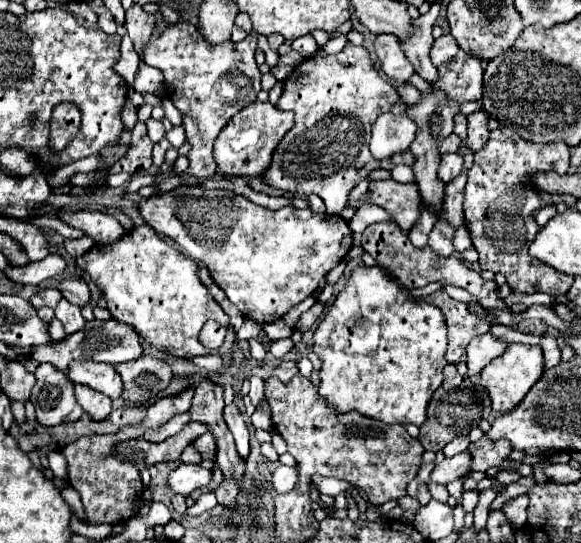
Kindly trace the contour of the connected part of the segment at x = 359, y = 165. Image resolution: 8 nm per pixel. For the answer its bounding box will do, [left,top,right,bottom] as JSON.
[262,43,400,215]

